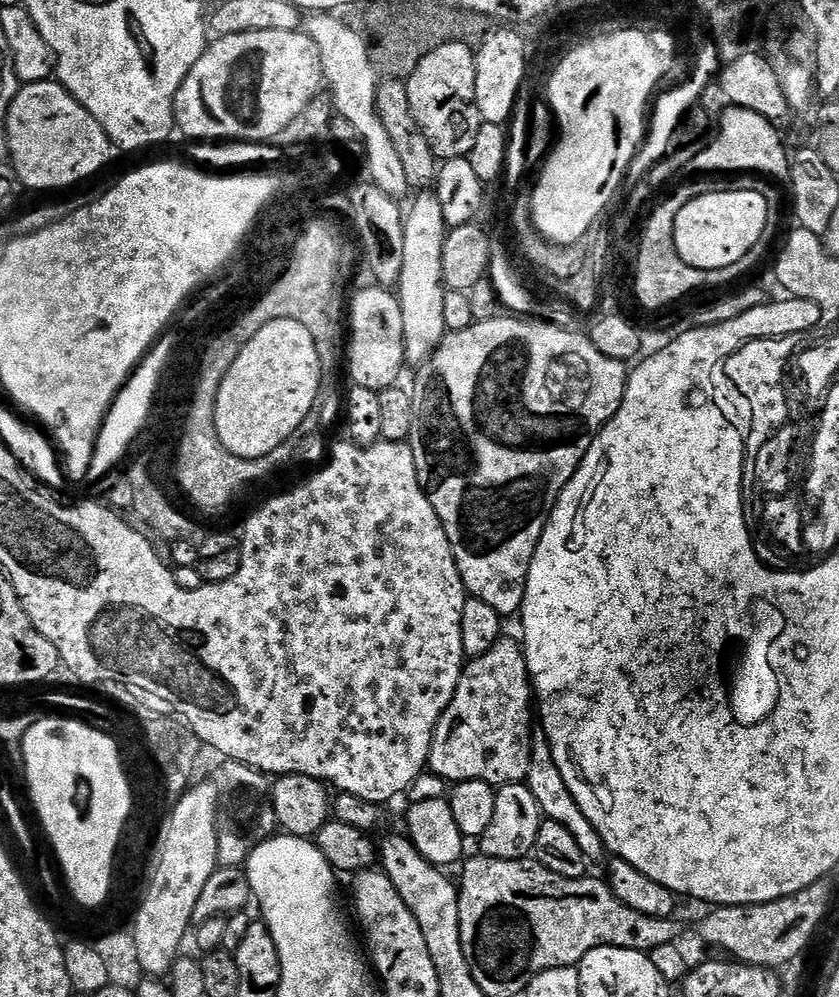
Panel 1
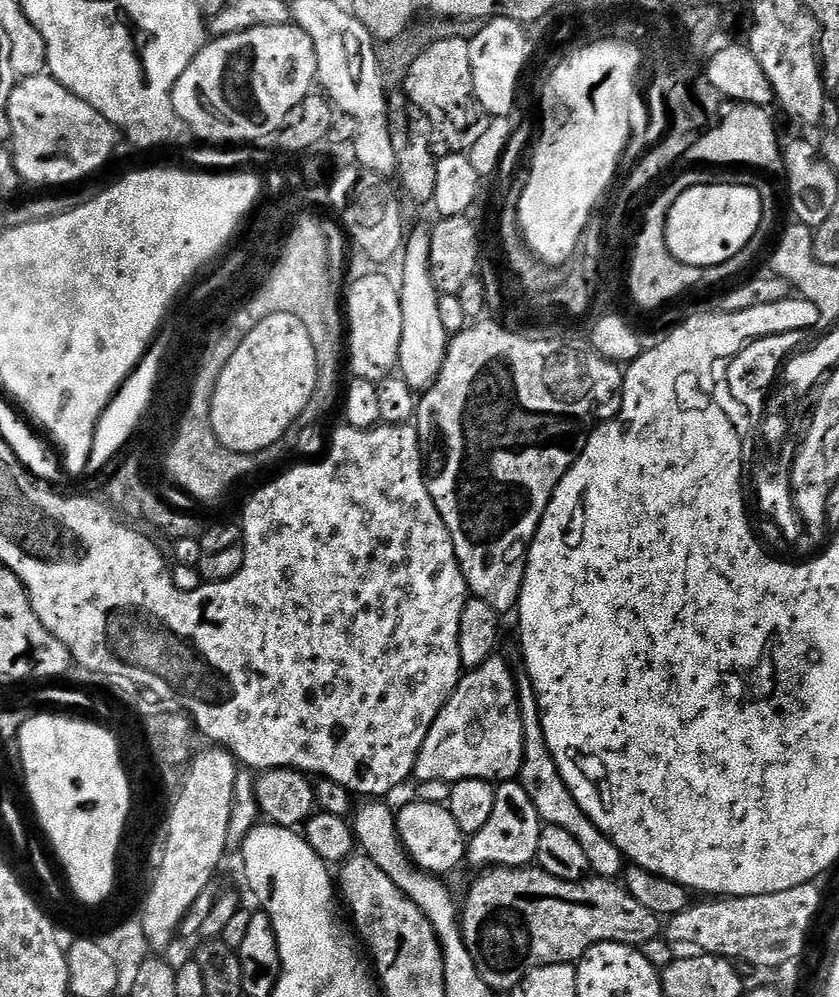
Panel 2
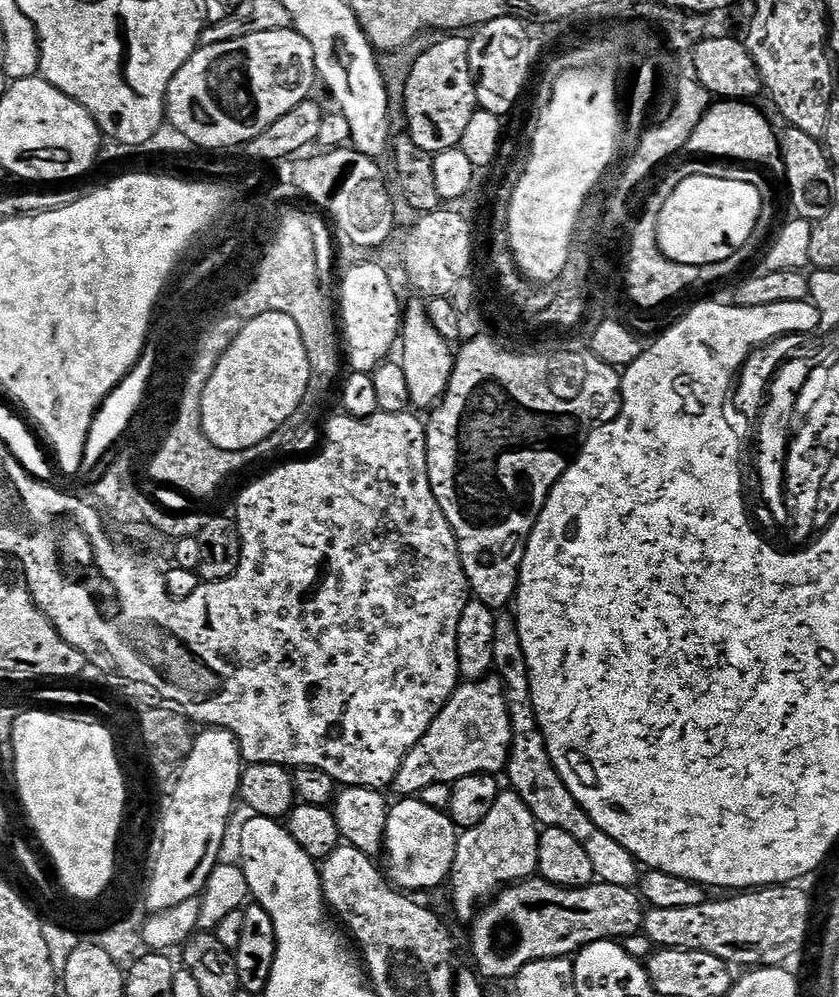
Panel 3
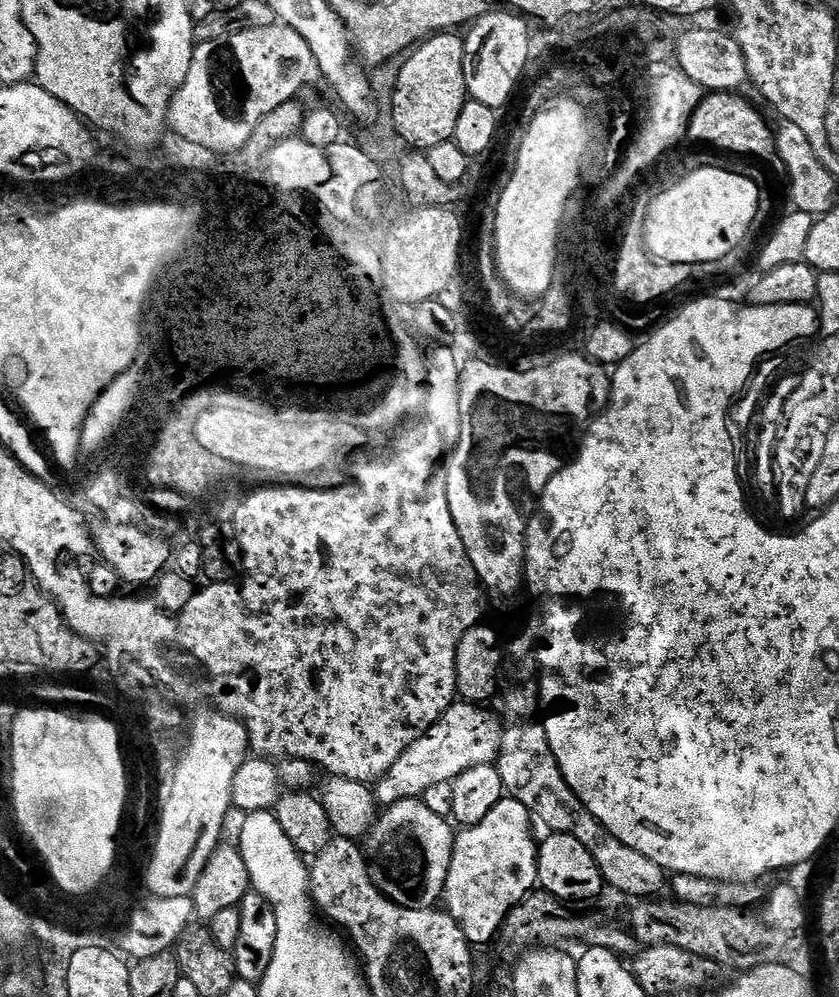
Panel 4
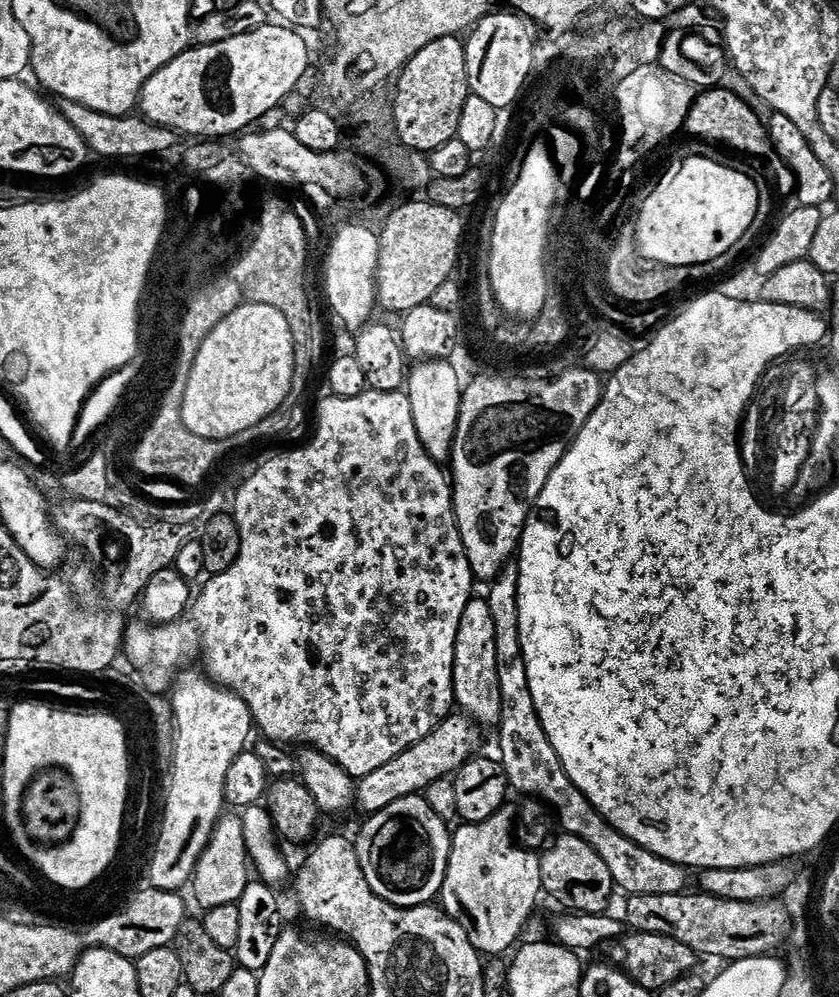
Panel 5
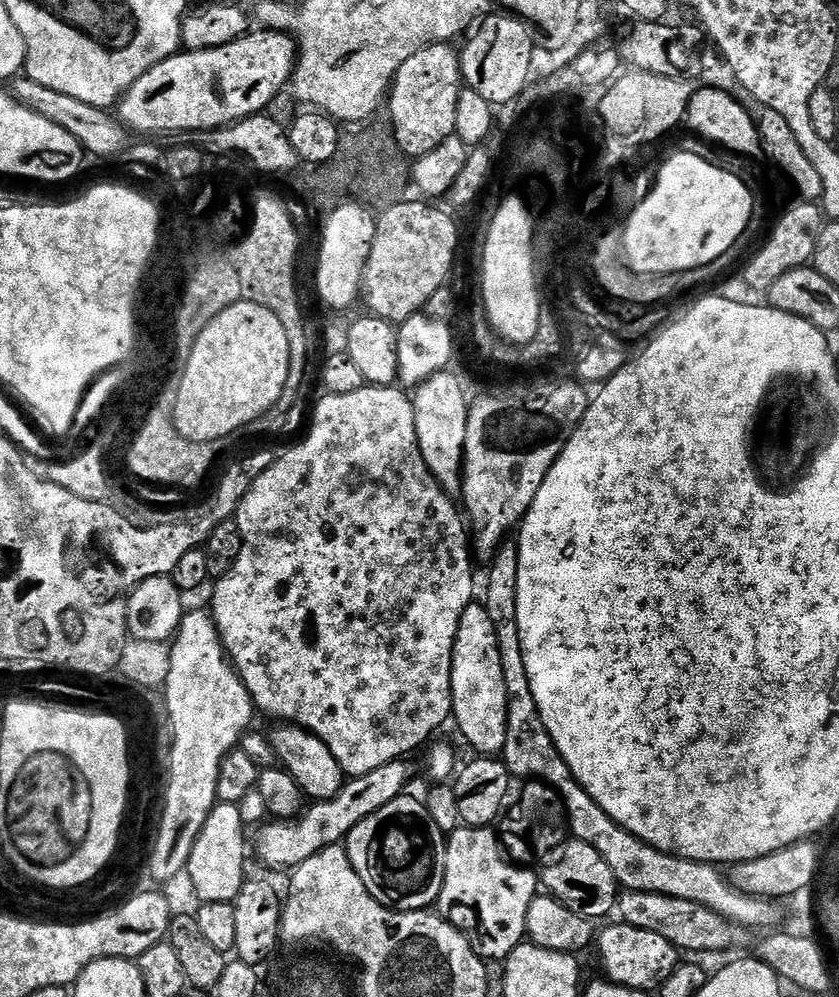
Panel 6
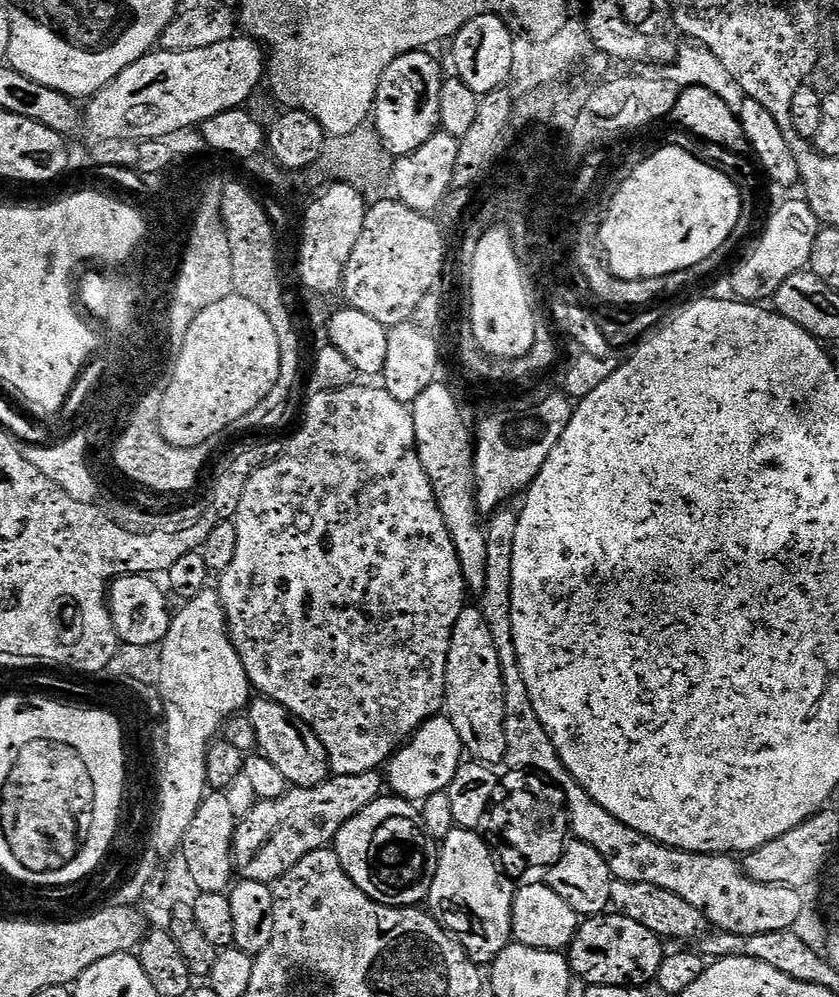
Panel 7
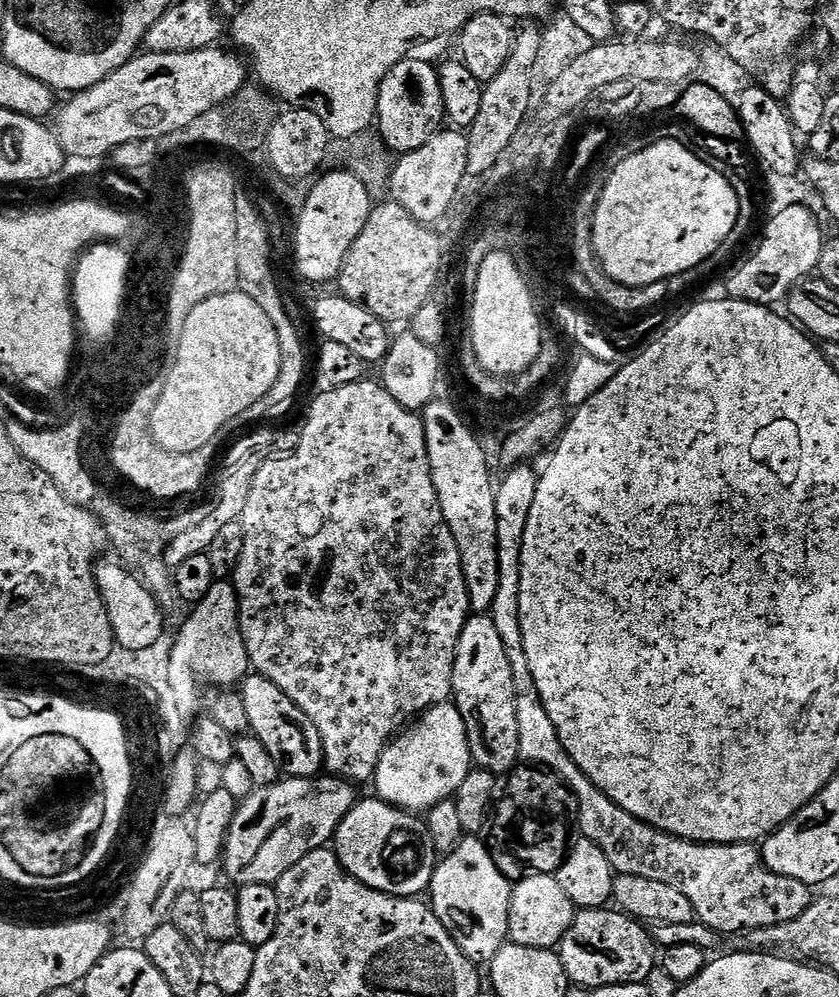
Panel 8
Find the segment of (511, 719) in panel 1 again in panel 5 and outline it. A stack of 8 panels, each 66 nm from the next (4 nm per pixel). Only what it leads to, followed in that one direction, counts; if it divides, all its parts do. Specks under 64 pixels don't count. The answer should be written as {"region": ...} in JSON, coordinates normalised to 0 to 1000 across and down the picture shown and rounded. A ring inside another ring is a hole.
{"region":[[[539,716],[524,723],[523,728],[503,744],[489,748],[474,760],[451,768],[446,776],[428,779],[424,788],[424,806],[434,816],[460,812],[470,804],[485,798],[504,795],[517,784],[538,779],[569,757],[573,731],[552,716]]]}

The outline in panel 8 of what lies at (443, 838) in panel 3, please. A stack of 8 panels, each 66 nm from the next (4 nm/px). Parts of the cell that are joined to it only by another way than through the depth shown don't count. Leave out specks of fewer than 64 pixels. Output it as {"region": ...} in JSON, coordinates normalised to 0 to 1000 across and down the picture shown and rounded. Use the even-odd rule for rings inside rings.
{"region":[[[430,801],[408,820],[398,840],[400,860],[411,875],[446,893],[466,899],[504,900],[514,892],[522,866],[509,825],[499,817],[471,810],[459,802],[442,801]]]}

